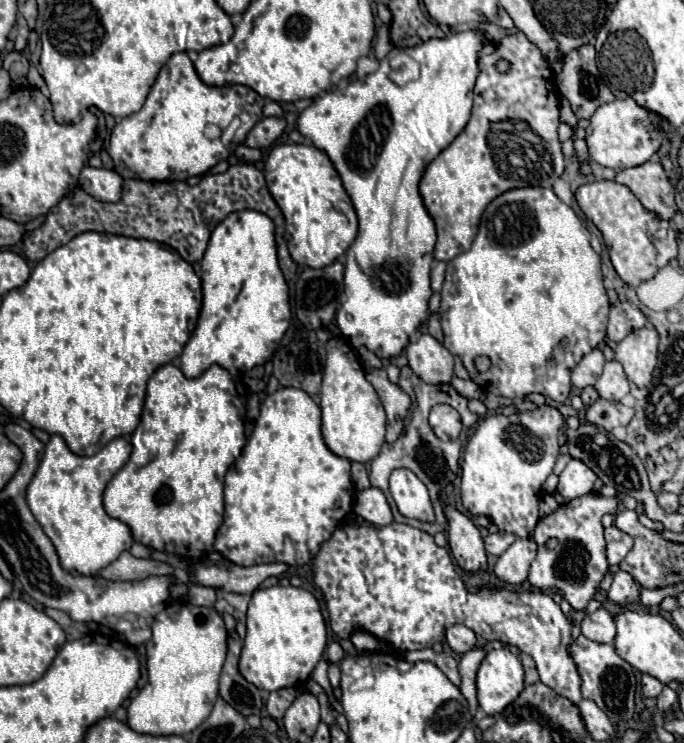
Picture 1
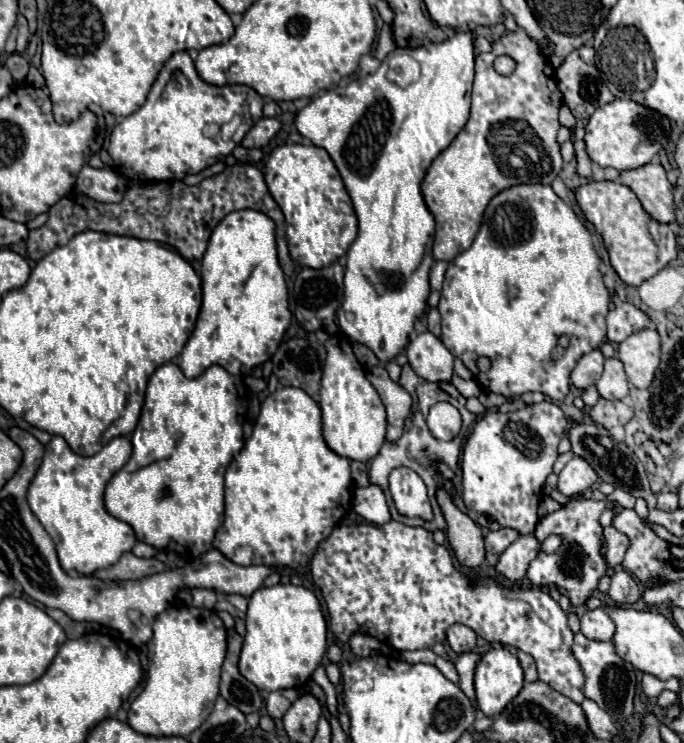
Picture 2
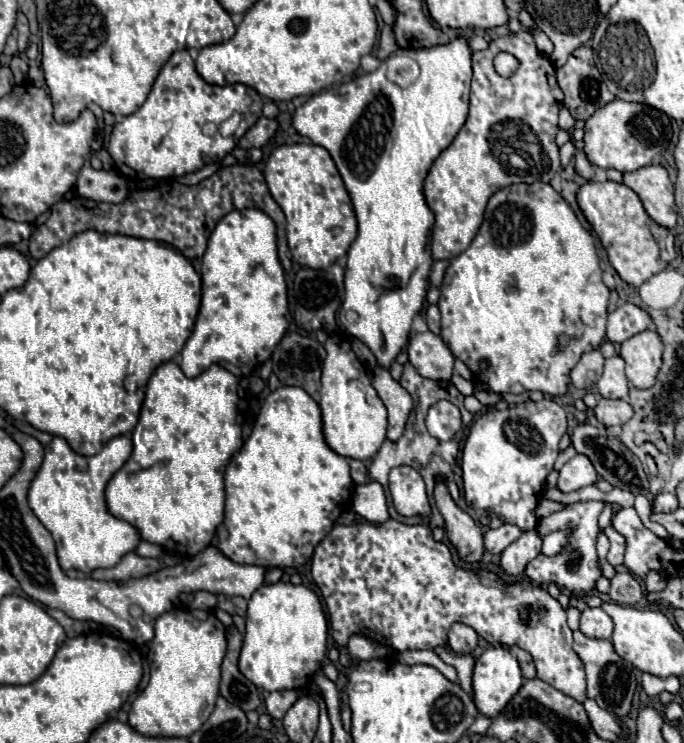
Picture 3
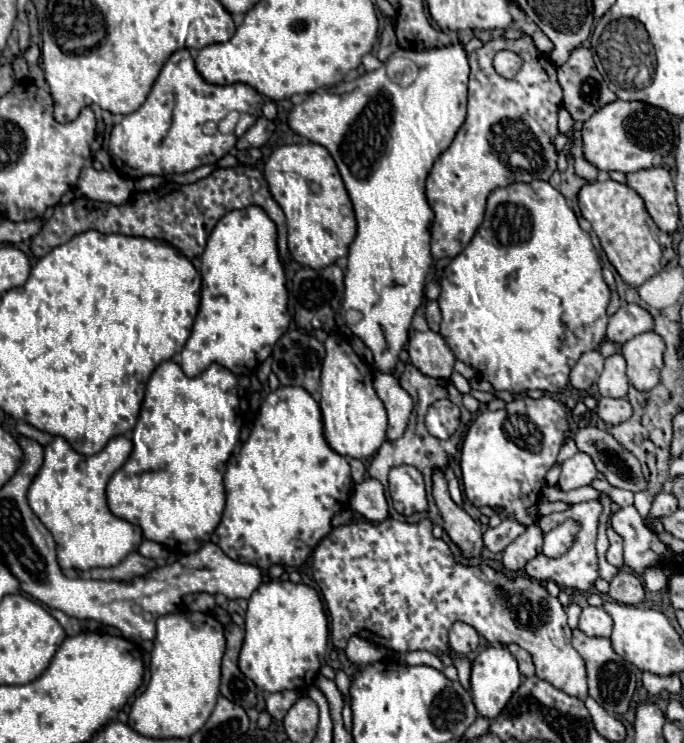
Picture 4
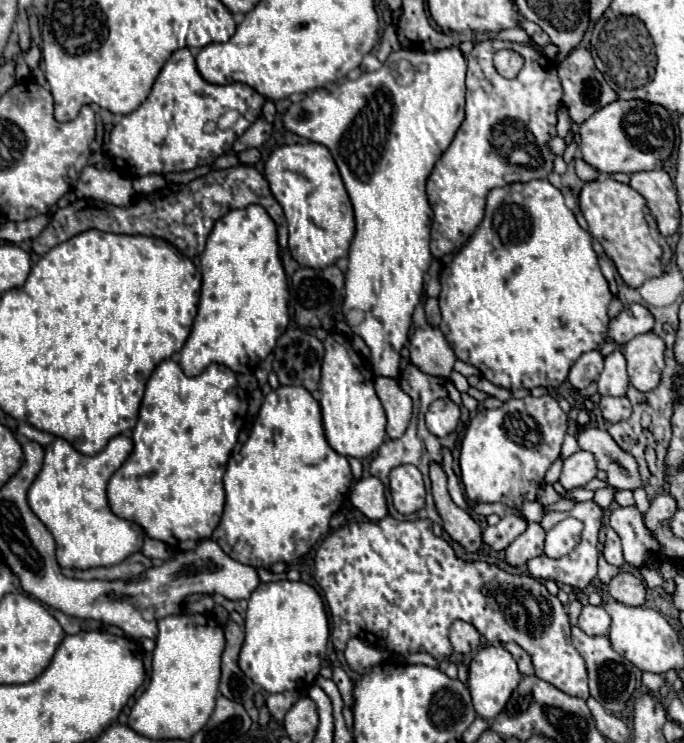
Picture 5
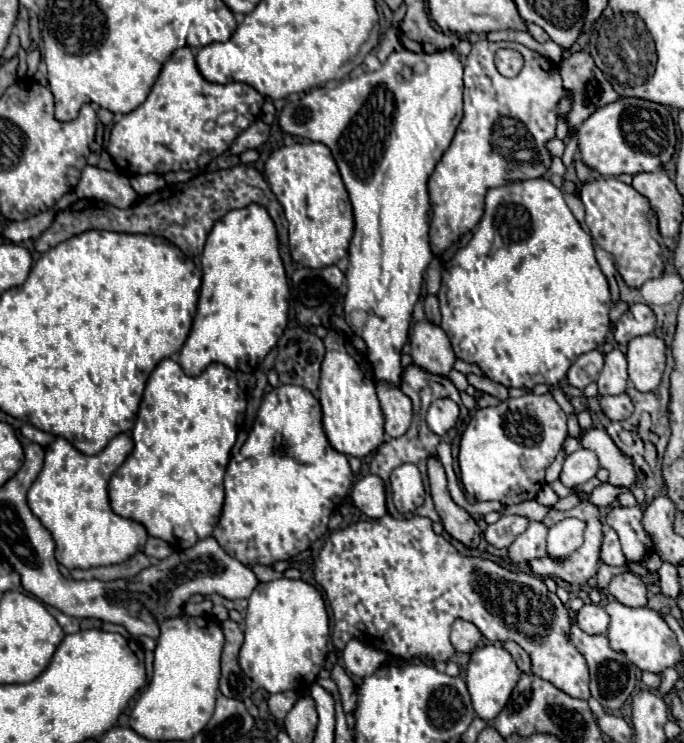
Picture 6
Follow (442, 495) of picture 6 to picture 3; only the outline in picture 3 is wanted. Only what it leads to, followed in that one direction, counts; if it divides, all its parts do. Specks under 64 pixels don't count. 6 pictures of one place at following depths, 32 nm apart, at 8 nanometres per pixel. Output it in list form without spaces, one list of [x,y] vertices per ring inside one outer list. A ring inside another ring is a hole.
[[[436,480],[434,500],[436,500],[436,506],[438,506],[444,522],[446,522],[444,530],[448,534],[450,542],[456,546],[460,558],[468,560],[468,562],[482,560],[482,552],[484,552],[482,528],[462,508],[458,508],[454,504],[446,482]]]

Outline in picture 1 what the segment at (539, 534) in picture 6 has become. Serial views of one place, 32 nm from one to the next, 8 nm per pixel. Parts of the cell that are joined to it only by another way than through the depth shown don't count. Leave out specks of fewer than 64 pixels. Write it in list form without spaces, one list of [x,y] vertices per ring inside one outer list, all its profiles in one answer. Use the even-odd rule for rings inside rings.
[[[532,538],[516,540],[496,562],[494,572],[500,580],[510,584],[522,584],[528,578],[528,568],[536,558],[536,542]]]

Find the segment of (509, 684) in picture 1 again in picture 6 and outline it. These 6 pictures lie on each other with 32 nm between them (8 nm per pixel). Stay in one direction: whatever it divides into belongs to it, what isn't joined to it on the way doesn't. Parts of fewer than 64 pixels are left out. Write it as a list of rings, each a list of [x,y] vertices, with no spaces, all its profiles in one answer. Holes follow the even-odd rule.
[[[488,644],[488,646],[476,648],[472,652],[470,662],[466,666],[466,686],[468,686],[468,692],[472,696],[472,706],[484,722],[492,722],[498,716],[498,712],[508,702],[518,678],[520,678],[520,670],[514,664],[512,656],[502,646]]]

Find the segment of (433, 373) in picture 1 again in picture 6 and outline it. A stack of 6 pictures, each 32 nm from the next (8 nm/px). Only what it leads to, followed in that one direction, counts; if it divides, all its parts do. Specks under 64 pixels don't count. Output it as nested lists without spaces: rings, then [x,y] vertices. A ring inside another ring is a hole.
[[[428,320],[416,322],[412,328],[410,346],[414,364],[420,366],[422,370],[440,376],[446,376],[452,370],[456,360],[454,350],[446,332],[440,326]]]

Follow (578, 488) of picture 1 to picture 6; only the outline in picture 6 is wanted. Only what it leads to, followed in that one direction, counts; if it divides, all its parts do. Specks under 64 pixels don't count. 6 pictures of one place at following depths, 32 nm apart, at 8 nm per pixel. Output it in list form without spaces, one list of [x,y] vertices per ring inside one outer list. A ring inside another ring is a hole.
[[[580,448],[580,450],[572,452],[566,458],[562,474],[560,474],[560,480],[566,486],[578,486],[578,484],[584,484],[586,480],[594,478],[596,470],[598,470],[598,458],[596,458],[596,454],[592,450]]]

